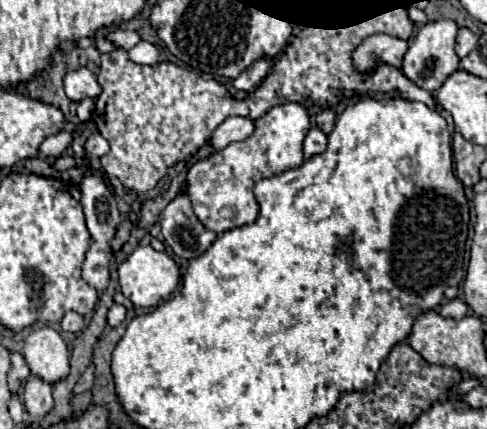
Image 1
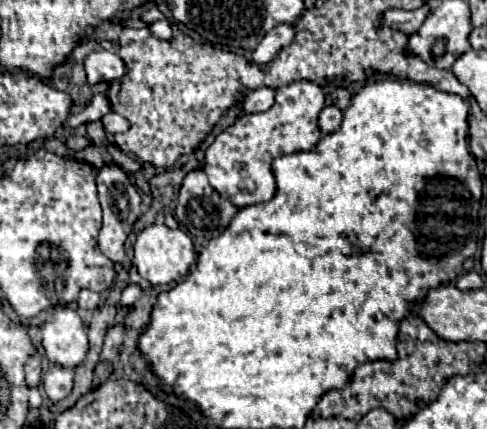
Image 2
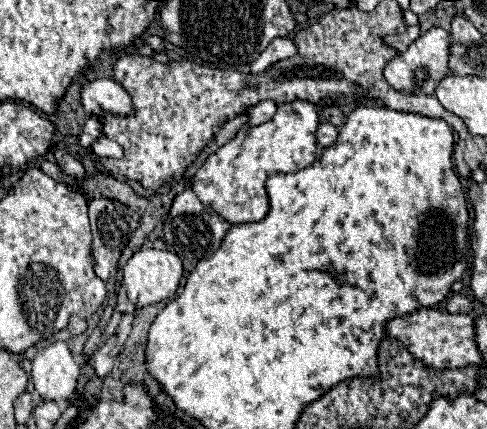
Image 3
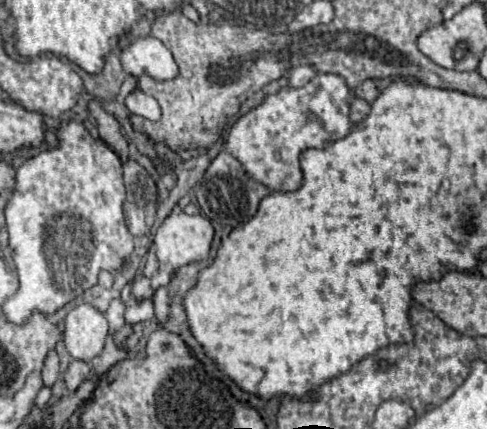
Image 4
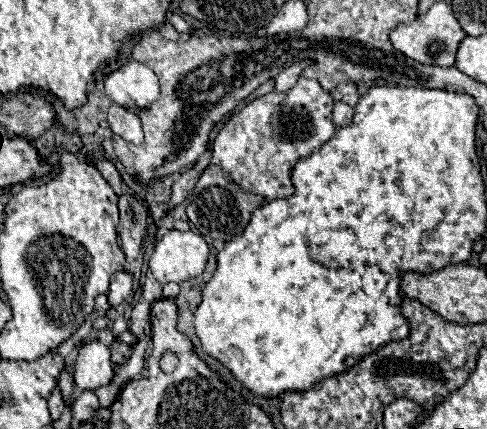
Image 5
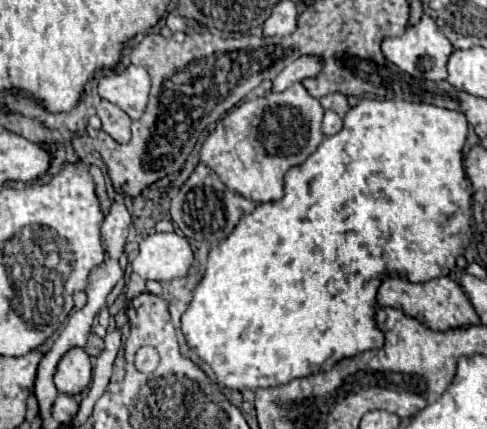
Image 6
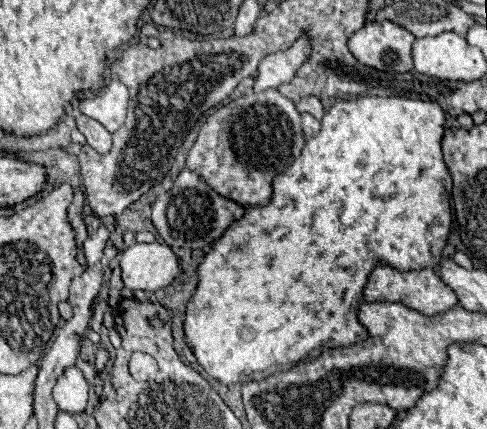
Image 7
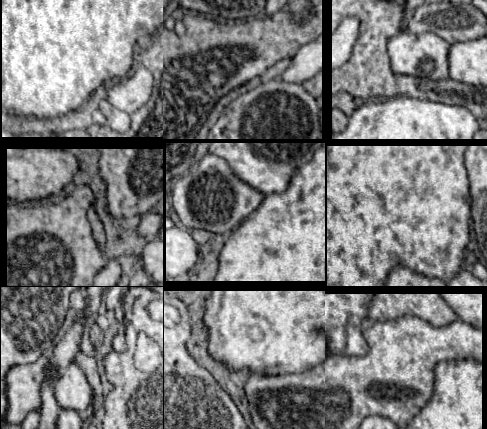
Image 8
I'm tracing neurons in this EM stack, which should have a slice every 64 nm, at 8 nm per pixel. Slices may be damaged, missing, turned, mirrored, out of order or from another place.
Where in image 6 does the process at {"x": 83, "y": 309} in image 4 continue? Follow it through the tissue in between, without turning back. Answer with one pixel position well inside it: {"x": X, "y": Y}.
{"x": 74, "y": 375}

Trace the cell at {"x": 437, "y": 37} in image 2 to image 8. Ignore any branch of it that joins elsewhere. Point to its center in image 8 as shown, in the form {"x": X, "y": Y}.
{"x": 426, "y": 56}

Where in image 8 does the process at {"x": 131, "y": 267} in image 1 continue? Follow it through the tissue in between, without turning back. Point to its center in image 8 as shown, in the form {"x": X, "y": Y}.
{"x": 173, "y": 252}

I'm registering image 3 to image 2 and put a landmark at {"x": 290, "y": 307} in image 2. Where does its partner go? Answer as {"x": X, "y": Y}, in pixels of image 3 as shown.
{"x": 275, "y": 325}

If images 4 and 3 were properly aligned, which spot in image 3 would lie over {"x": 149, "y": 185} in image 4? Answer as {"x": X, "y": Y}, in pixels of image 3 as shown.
{"x": 116, "y": 226}

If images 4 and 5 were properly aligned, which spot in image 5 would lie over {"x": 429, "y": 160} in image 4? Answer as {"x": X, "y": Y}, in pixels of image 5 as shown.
{"x": 416, "y": 157}

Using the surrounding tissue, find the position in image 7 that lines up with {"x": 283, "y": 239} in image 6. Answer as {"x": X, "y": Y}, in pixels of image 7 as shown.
{"x": 273, "y": 242}

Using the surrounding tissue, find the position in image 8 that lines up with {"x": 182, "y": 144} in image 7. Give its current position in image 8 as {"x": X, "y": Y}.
{"x": 197, "y": 132}

